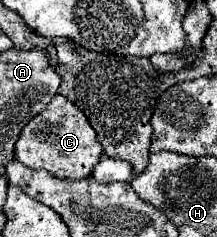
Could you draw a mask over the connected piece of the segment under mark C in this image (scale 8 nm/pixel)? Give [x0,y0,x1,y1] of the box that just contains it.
[16,94,102,180]

